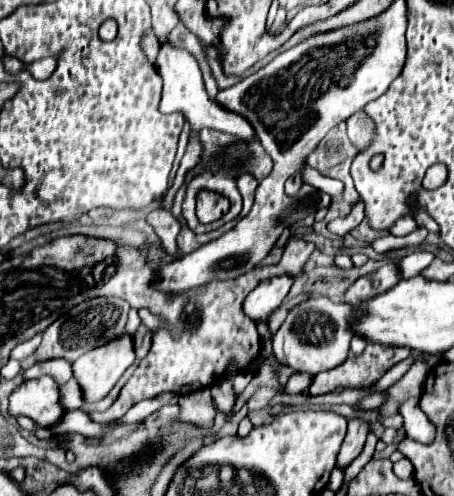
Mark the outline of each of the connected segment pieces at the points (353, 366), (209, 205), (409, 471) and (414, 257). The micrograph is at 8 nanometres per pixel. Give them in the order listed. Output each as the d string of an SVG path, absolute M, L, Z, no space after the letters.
M369 344L363 354L349 356L341 366L319 372L309 392L315 394L327 394L337 386L343 388L367 388L373 382L377 382L391 367L409 357L410 349L395 346L377 346Z
M201 190L197 194L197 218L201 222L213 222L221 218L229 210L229 200L221 194L213 194L209 190Z
M403 458L403 460L393 464L393 471L396 476L399 476L399 478L407 480L407 478L413 476L413 464L411 464L407 458Z
M413 252L413 254L405 256L405 258L401 258L401 260L397 262L397 266L399 266L399 274L401 274L401 280L403 280L403 278L417 276L423 268L427 268L427 266L431 264L433 258L435 258L435 256L433 256L431 252Z

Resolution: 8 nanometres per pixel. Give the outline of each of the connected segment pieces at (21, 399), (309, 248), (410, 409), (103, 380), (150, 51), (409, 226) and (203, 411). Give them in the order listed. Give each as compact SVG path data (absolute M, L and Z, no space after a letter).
M43 376L35 380L23 380L9 394L9 414L27 416L41 426L55 424L63 408L59 406L59 392L53 378Z
M290 238L284 246L284 252L279 264L273 264L273 276L289 274L297 278L297 274L303 274L303 266L309 260L311 252L315 250L315 244L305 242L301 238Z
M409 398L405 404L401 404L399 414L405 418L405 432L407 438L429 444L435 438L435 426L433 422L429 422L427 414L423 414L423 410L419 408L419 400L417 398Z
M127 332L77 358L73 362L73 376L81 386L83 402L93 404L103 400L133 362L133 340Z
M149 32L149 34L145 36L145 40L143 40L143 42L145 42L145 44L143 44L143 48L145 48L145 52L147 52L147 58L149 58L149 62L154 65L159 52L158 38L153 34L153 32Z
M403 216L401 220L397 220L395 224L393 224L393 228L389 230L391 234L395 234L395 236L405 236L405 234L409 234L409 232L413 232L417 228L417 222L413 220L413 218L407 218L407 216Z
M209 388L197 390L193 394L183 394L179 398L179 406L181 406L181 420L193 422L199 426L211 426L215 408L213 408Z

